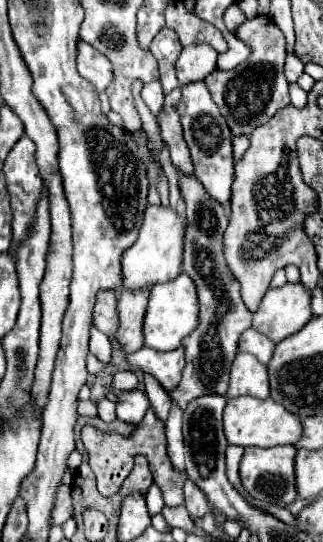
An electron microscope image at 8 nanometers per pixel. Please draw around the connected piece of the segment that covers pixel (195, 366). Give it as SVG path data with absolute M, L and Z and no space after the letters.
M180 175L180 189L186 199L186 219L188 235L184 245L184 273L190 275L198 287L200 299L200 325L188 339L184 339L186 367L180 385L170 393L180 407L186 407L192 399L202 395L226 395L230 365L238 353L240 335L252 325L252 313L244 307L240 299L240 283L224 261L224 231L228 227L228 213L220 203L210 199L202 183L194 177Z

